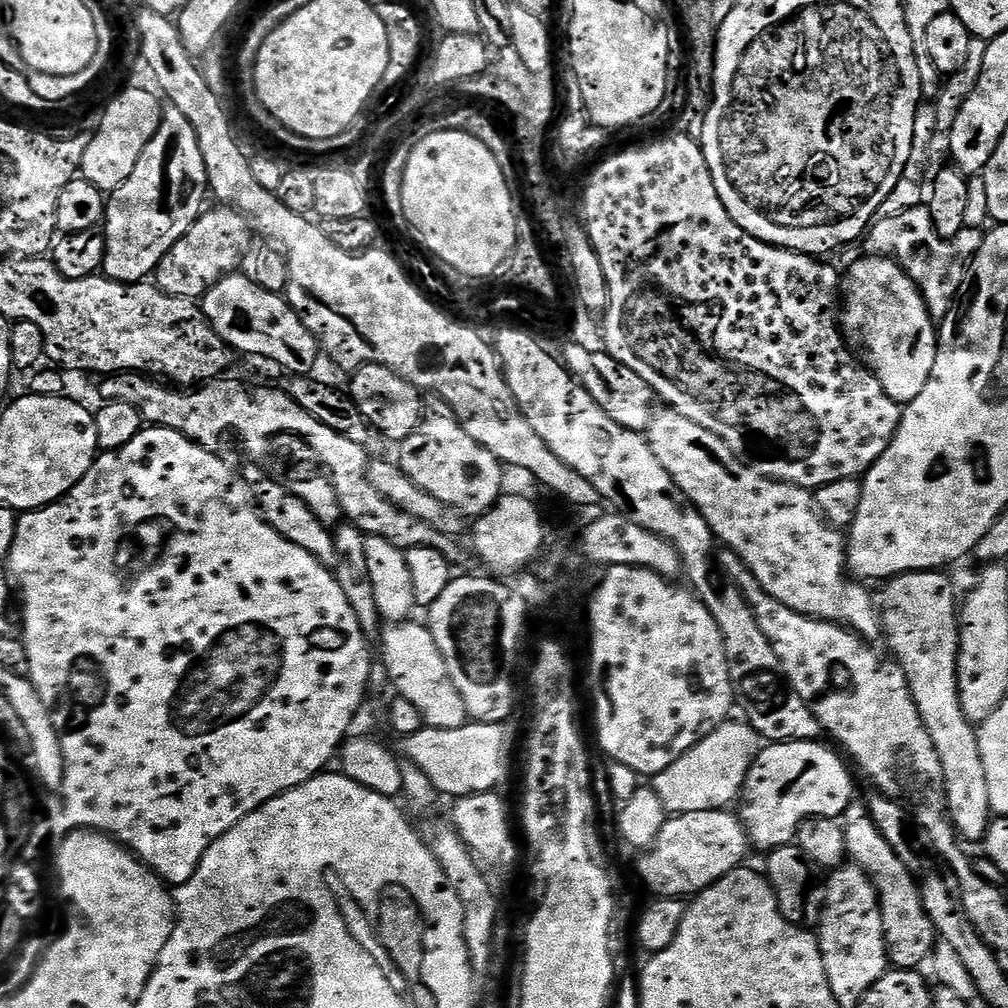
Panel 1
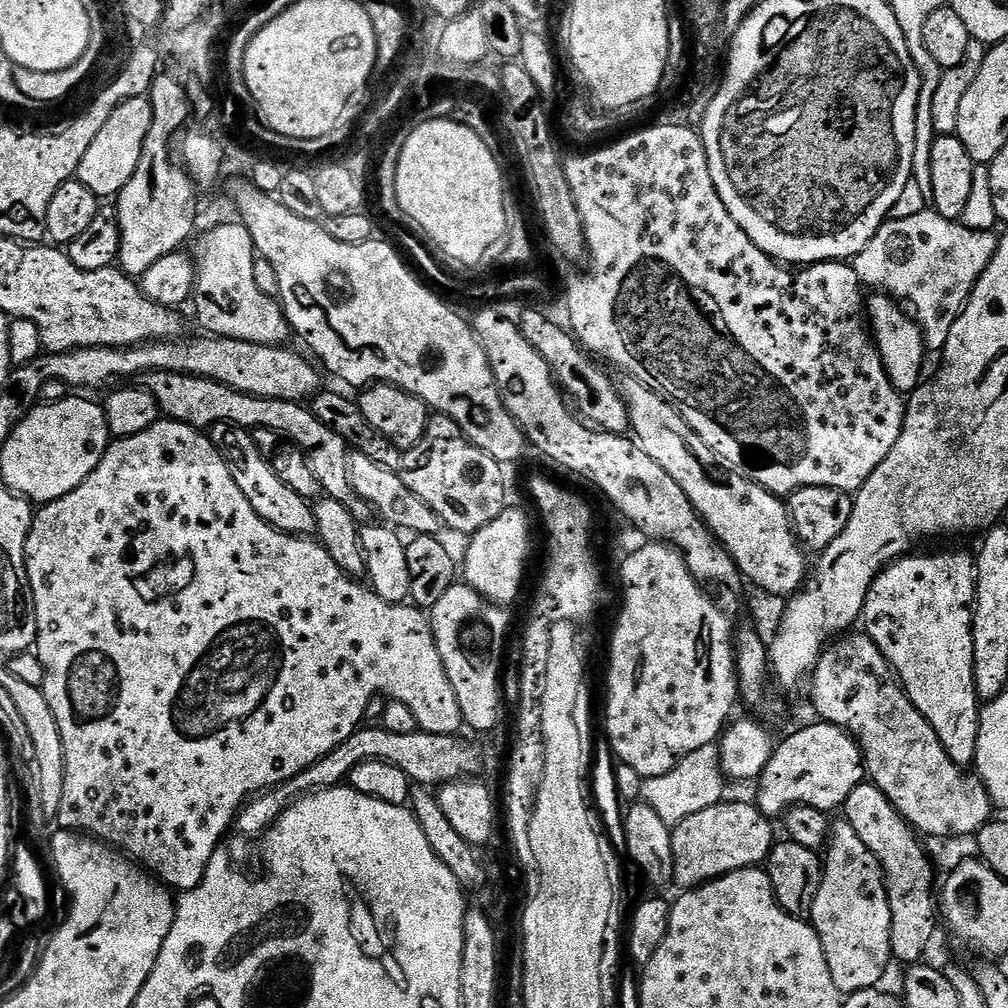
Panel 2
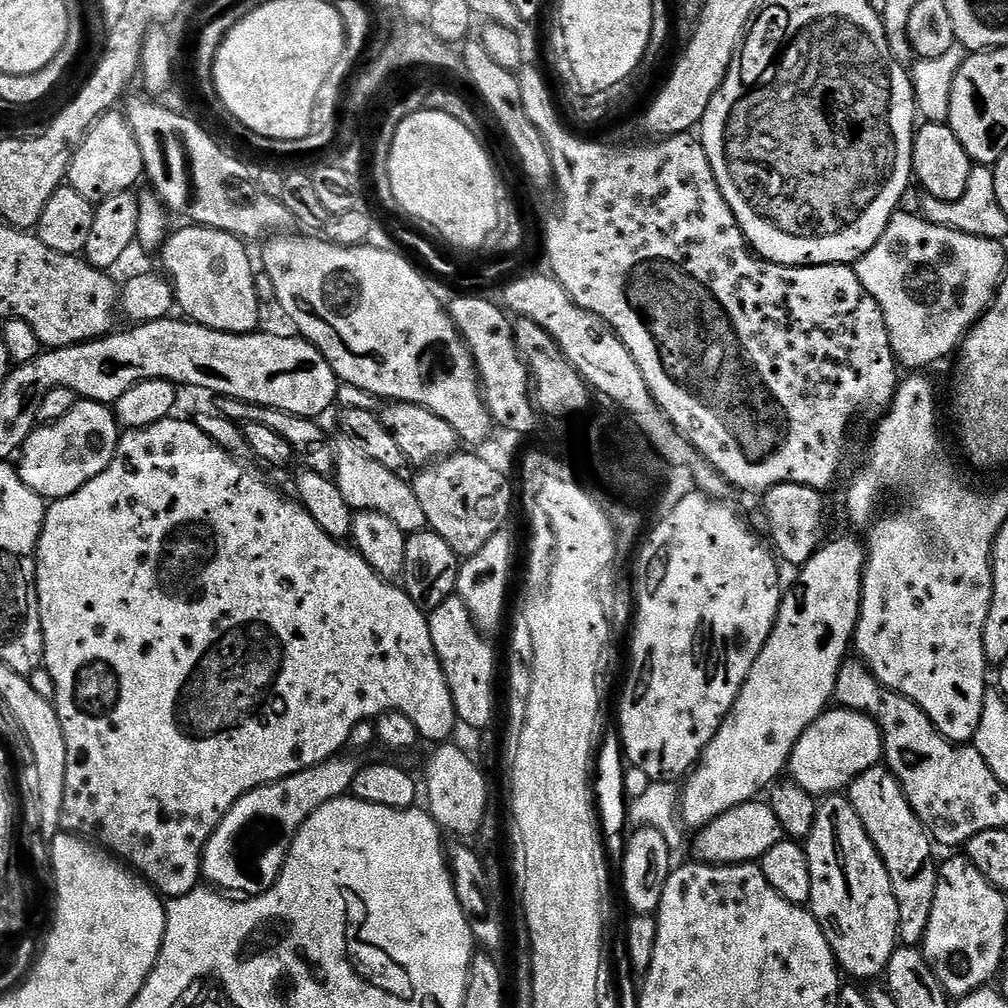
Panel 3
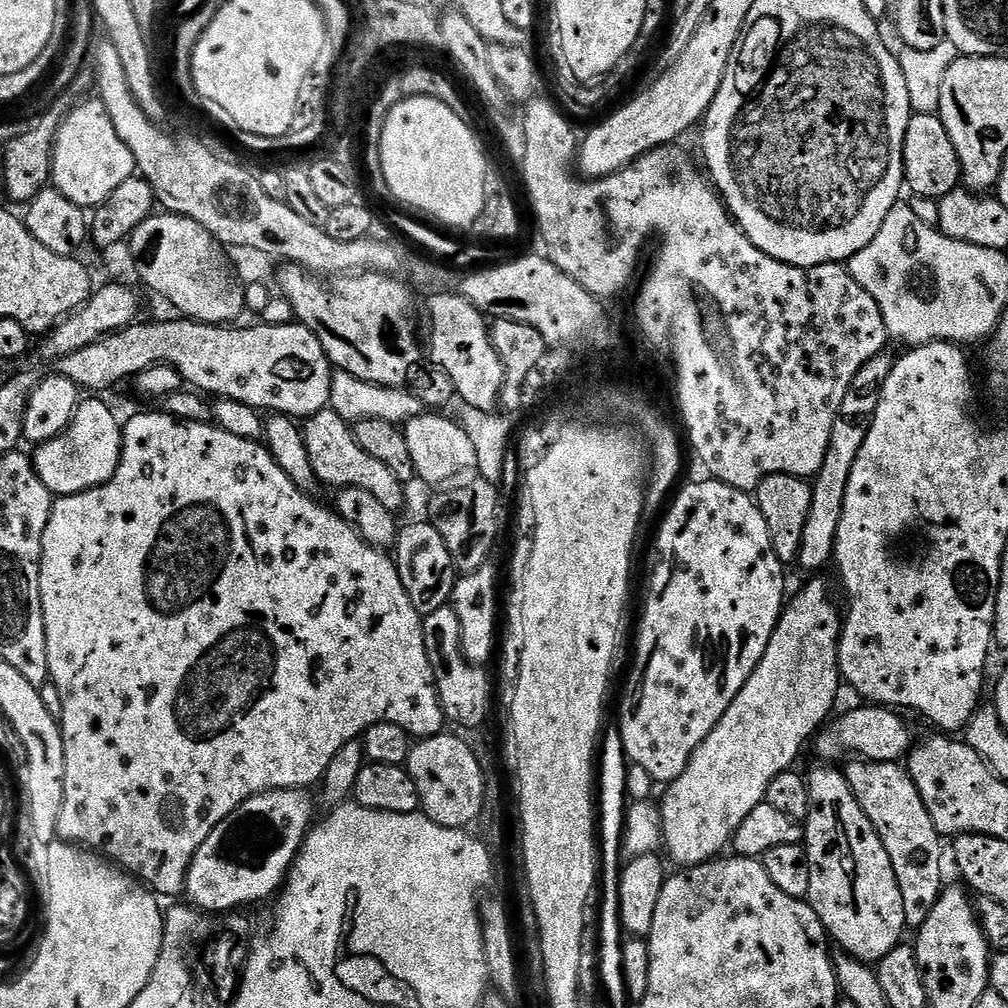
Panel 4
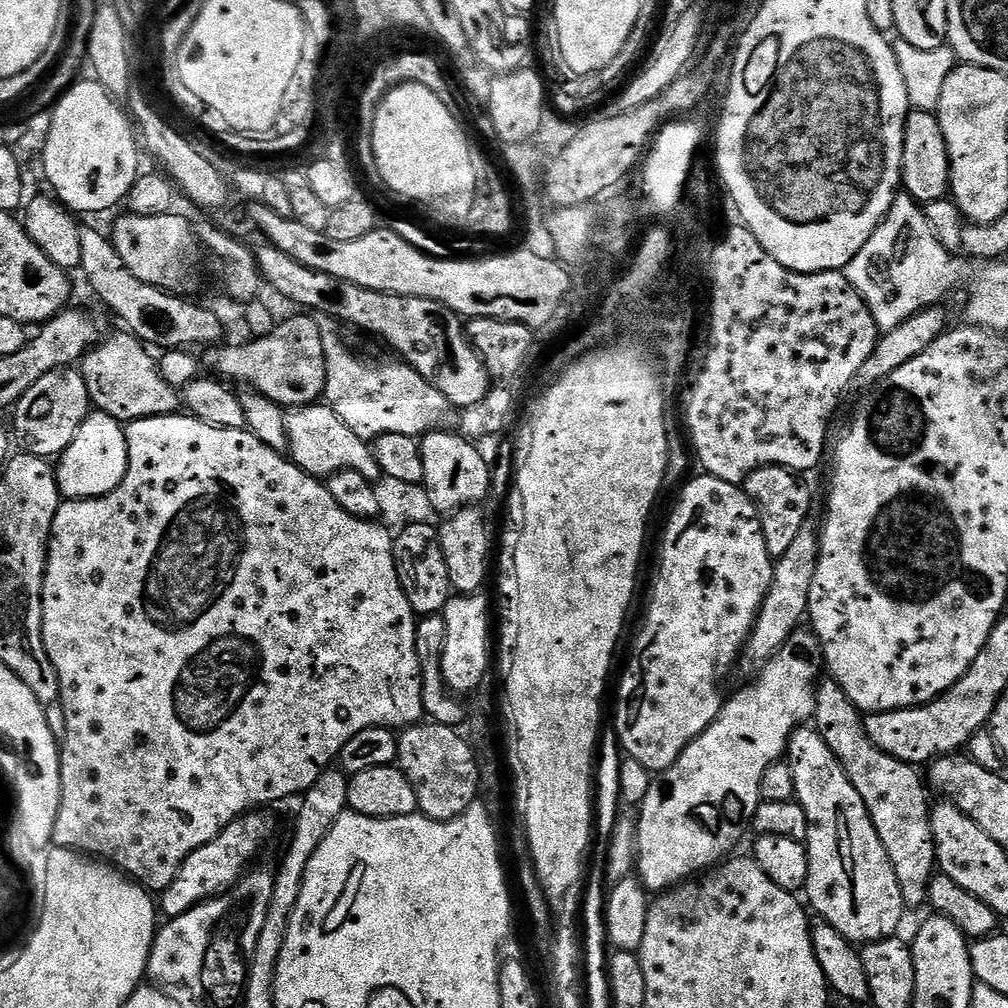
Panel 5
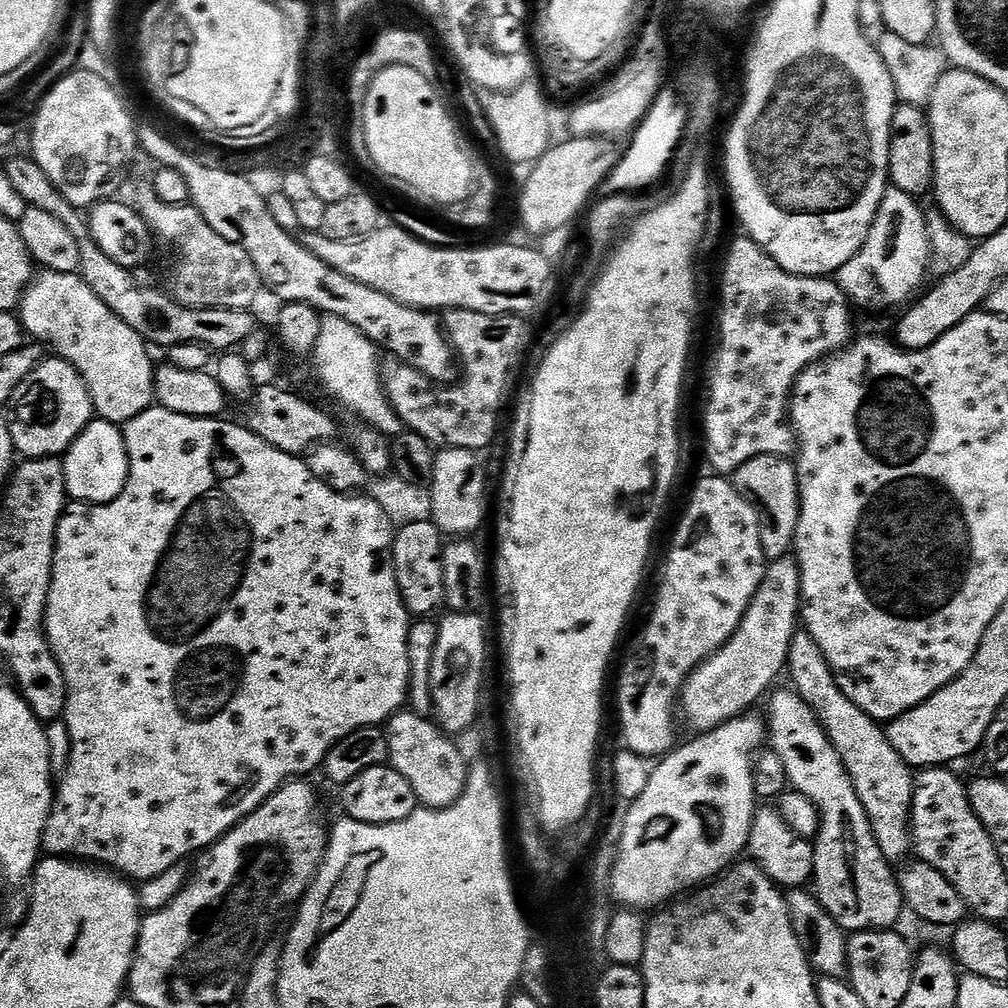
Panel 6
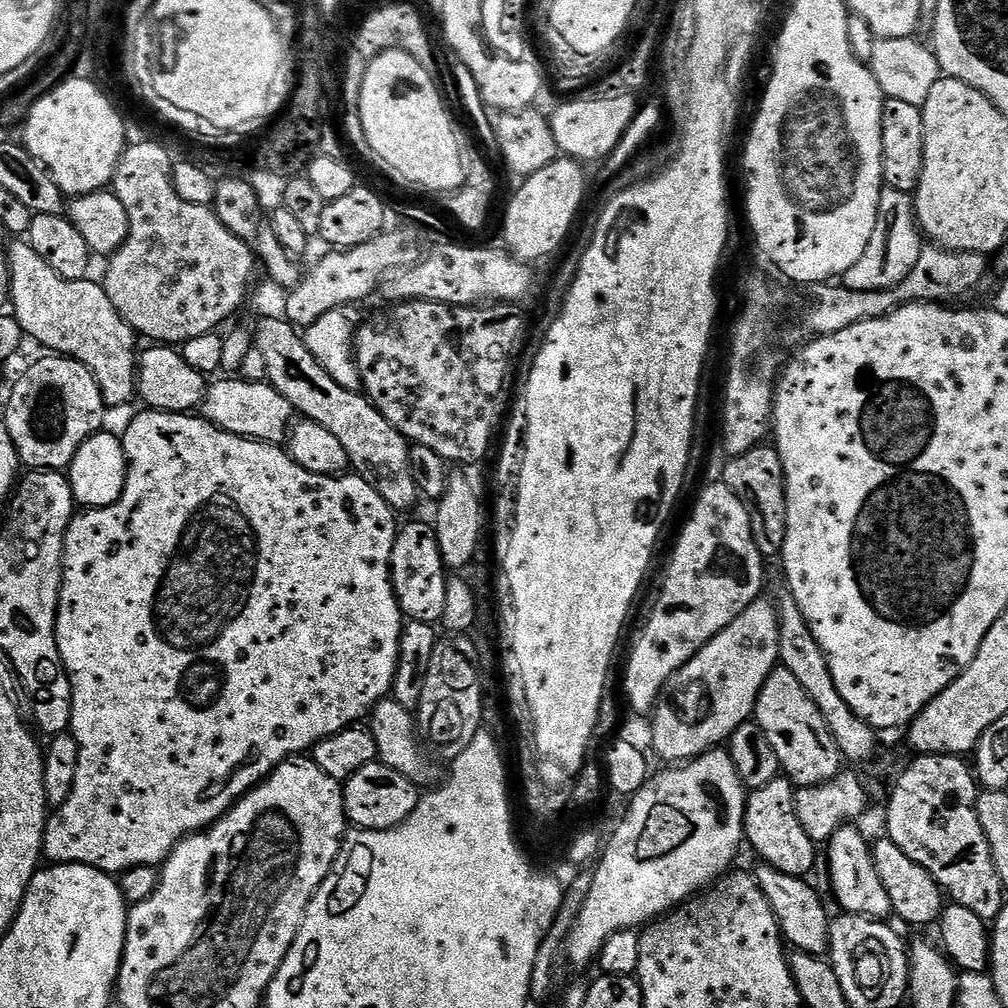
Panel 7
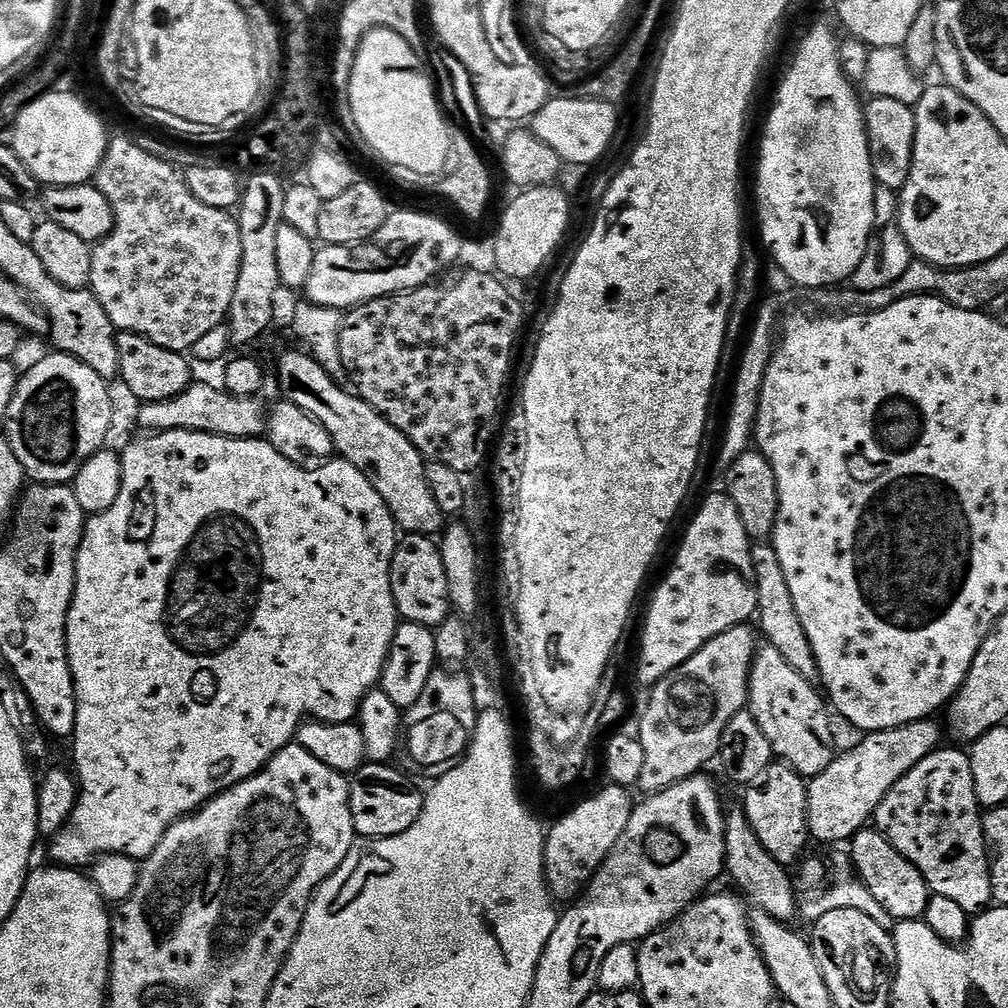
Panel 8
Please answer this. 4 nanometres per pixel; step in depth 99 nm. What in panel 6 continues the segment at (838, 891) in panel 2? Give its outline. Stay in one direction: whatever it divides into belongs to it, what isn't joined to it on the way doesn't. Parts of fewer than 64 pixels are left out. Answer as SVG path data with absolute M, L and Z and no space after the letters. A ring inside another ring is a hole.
M794 690L788 692L773 691L767 697L768 716L766 715L766 736L770 741L771 751L782 758L782 766L786 766L786 778L791 791L806 794L810 802L814 802L820 811L820 833L814 841L814 895L822 907L838 922L845 933L870 932L888 930L900 920L900 911L905 911L904 896L900 893L900 881L893 865L878 850L878 842L874 838L874 830L870 830L870 822L866 818L866 810L862 810L862 802L858 802L858 794L854 790L854 782L850 782L850 774L846 774L846 766L842 766L842 758L838 758L838 750L830 746L830 738L826 738L826 730L818 722L814 710L802 702L802 698Z

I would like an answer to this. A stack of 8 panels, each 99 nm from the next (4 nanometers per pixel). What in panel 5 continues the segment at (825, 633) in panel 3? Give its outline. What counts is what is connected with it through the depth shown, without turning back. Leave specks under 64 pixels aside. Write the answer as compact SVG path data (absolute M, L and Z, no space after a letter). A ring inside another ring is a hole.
M797 630L793 632L792 637L774 654L774 658L770 658L770 662L766 662L764 669L755 673L753 680L756 681L754 681L753 684L746 685L745 688L738 689L733 696L731 693L731 695L725 699L724 709L718 714L718 718L714 718L714 722L708 729L702 734L698 734L698 738L694 738L694 742L690 742L690 746L686 746L686 750L682 750L678 762L674 762L674 766L670 766L665 772L659 773L659 775L653 779L646 798L638 805L638 819L636 821L636 862L634 865L640 883L648 889L649 893L659 894L681 882L687 881L689 878L695 877L697 874L703 873L705 870L711 869L713 866L721 863L721 861L731 853L728 851L743 838L744 827L747 829L749 825L751 825L752 819L756 817L758 806L762 802L760 799L762 774L766 774L768 767L777 763L777 761L787 753L788 743L793 734L796 733L796 729L805 727L805 725L811 721L812 715L814 714L814 706L816 705L816 686L820 683L821 679L822 657L820 654L819 640L808 630Z

